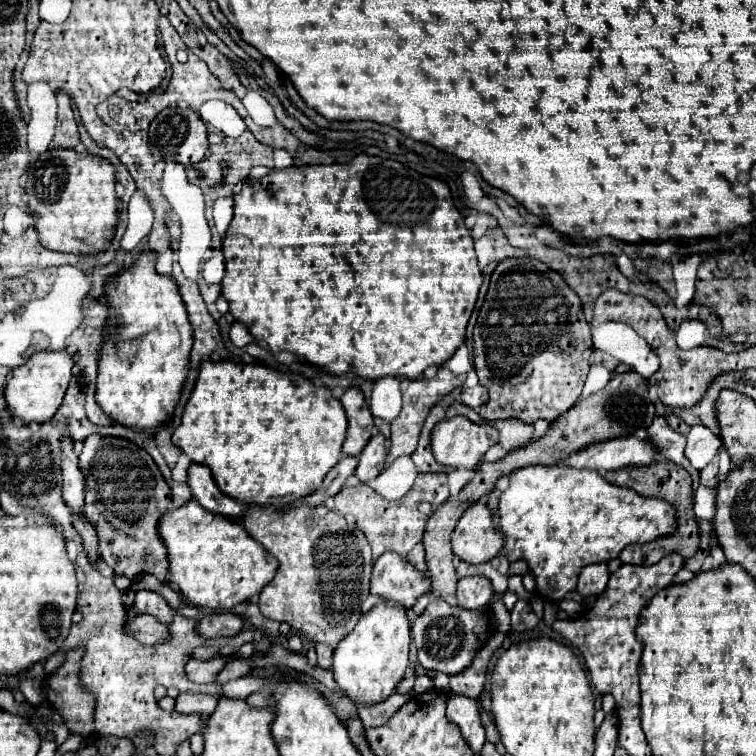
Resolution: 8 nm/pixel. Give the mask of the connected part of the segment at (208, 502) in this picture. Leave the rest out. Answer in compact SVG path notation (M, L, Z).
M190 463L188 467L188 487L192 491L192 497L202 505L206 507L208 511L212 513L220 513L220 515L228 515L230 519L240 519L240 515L244 515L246 507L244 503L224 495L214 479L212 479L212 473L208 471L208 467L200 467L198 463Z

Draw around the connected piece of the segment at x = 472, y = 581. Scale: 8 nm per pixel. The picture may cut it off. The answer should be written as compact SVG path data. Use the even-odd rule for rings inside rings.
M480 577L458 579L458 605L464 609L480 609L492 601L492 583Z

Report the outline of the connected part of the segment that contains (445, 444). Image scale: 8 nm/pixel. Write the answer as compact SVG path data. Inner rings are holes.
M452 417L452 419L444 419L440 423L436 423L434 431L432 431L432 453L434 459L440 465L448 465L448 467L466 467L466 469L476 469L484 457L484 453L498 443L498 431L490 425L490 423L472 423L470 419L464 417Z

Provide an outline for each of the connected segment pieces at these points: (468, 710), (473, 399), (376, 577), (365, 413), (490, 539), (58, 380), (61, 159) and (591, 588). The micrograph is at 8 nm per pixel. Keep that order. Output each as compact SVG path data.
M450 691L448 703L446 703L446 715L448 715L448 721L456 723L462 729L462 735L464 735L466 743L470 745L472 753L480 755L482 745L486 741L486 731L480 723L476 701Z
M482 385L464 387L460 399L462 399L462 403L468 405L468 407L478 407L478 405L482 405L482 403L488 401L488 391L486 391L486 387L482 387Z
M388 551L380 555L372 567L370 593L388 601L412 607L414 601L430 591L430 579L416 571L404 557Z
M348 387L340 397L348 415L348 433L342 445L342 455L360 455L368 439L374 435L374 417L366 405L366 399L358 387Z
M472 503L452 531L454 553L468 563L494 559L504 547L504 537L492 527L492 511L484 503Z
M42 351L42 353L34 353L22 367L16 367L8 377L8 385L4 389L6 405L12 417L16 421L22 421L22 425L48 423L62 403L62 397L66 393L72 375L72 365L74 359L68 351L58 351L58 353Z
M48 149L26 169L24 191L40 243L52 251L98 253L108 249L116 227L114 167L98 155L76 149Z
M592 563L580 571L578 579L578 593L580 595L600 595L608 583L608 567L606 563Z

